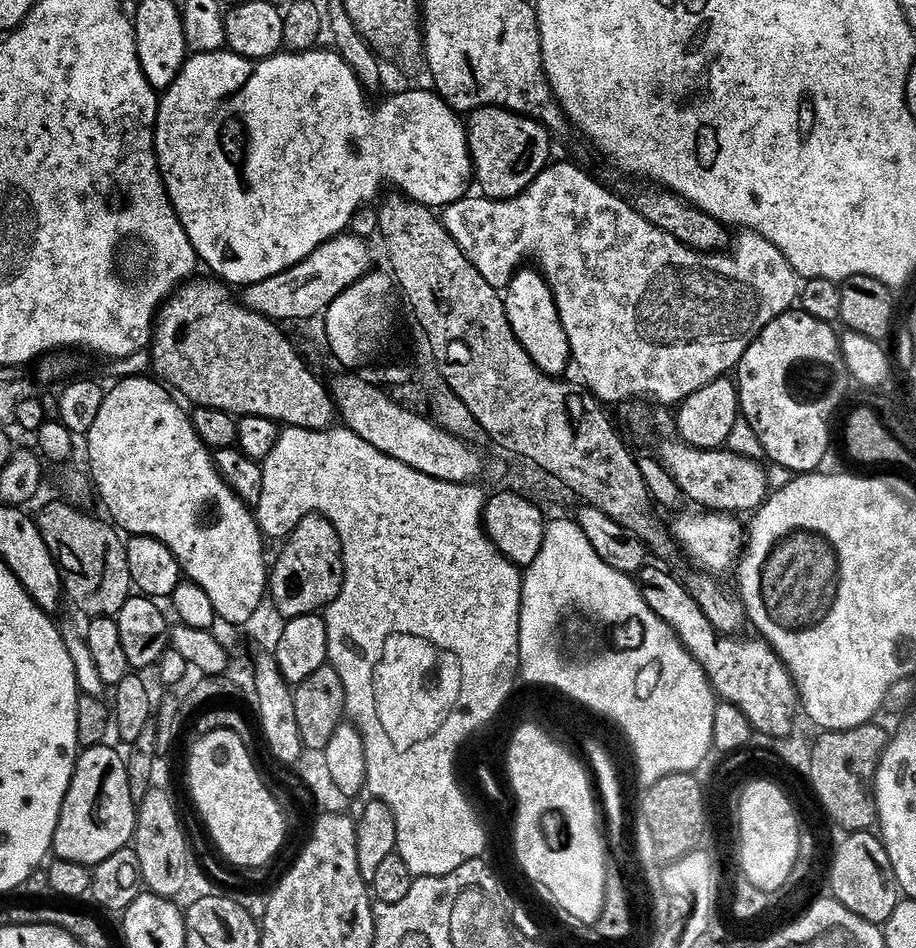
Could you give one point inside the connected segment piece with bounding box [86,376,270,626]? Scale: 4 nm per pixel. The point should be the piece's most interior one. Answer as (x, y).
(213, 533)

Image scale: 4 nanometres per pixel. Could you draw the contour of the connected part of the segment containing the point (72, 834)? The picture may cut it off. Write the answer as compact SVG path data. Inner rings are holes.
M103 742L80 753L58 818L58 830L54 830L52 852L55 859L95 866L133 843L138 804L130 794L127 759L107 746Z

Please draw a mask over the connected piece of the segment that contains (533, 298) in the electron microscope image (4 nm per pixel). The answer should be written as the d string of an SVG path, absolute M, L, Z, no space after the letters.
M517 271L508 284L504 305L510 326L514 330L516 340L524 347L526 354L545 372L547 376L560 378L565 375L568 364L573 363L572 344L564 333L562 318L558 314L556 299L552 287L539 271Z

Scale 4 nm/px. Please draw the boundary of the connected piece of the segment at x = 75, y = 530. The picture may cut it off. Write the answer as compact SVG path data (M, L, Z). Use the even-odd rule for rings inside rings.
M68 502L48 504L44 516L37 515L35 521L61 570L67 599L72 599L78 611L89 612L89 617L115 618L134 592L126 560L126 544L123 539L120 541L121 533L111 523L103 524L88 514Z

